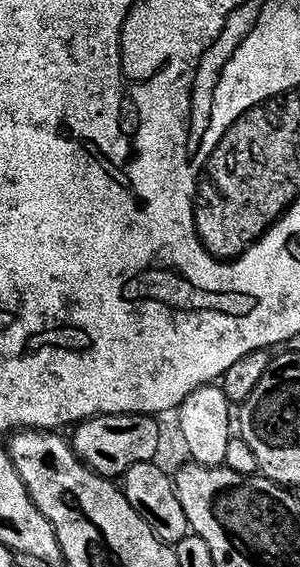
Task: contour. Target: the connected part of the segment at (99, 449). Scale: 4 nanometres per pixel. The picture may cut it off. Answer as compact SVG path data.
M100 415L80 424L79 442L73 448L92 469L103 475L122 474L146 461L155 461L159 453L159 425L151 415Z

